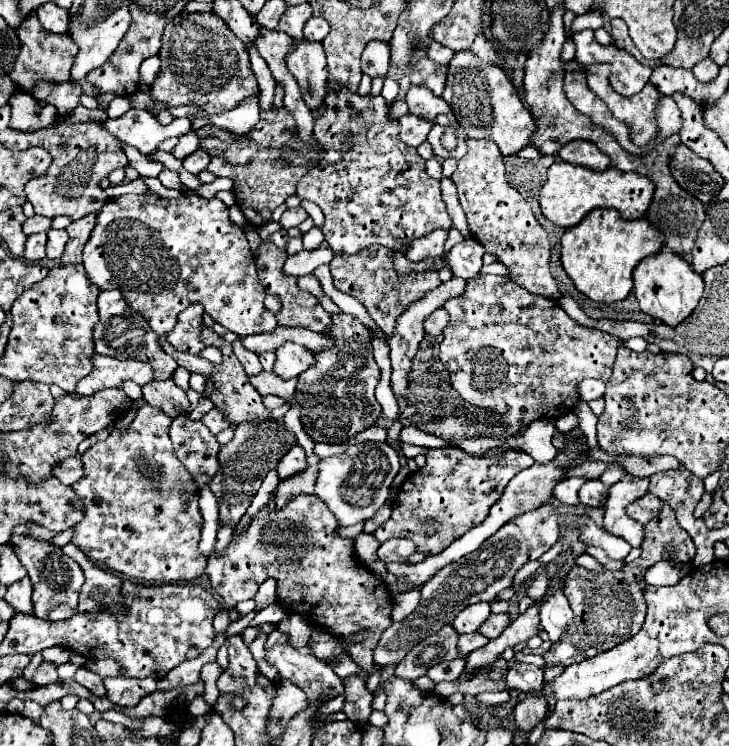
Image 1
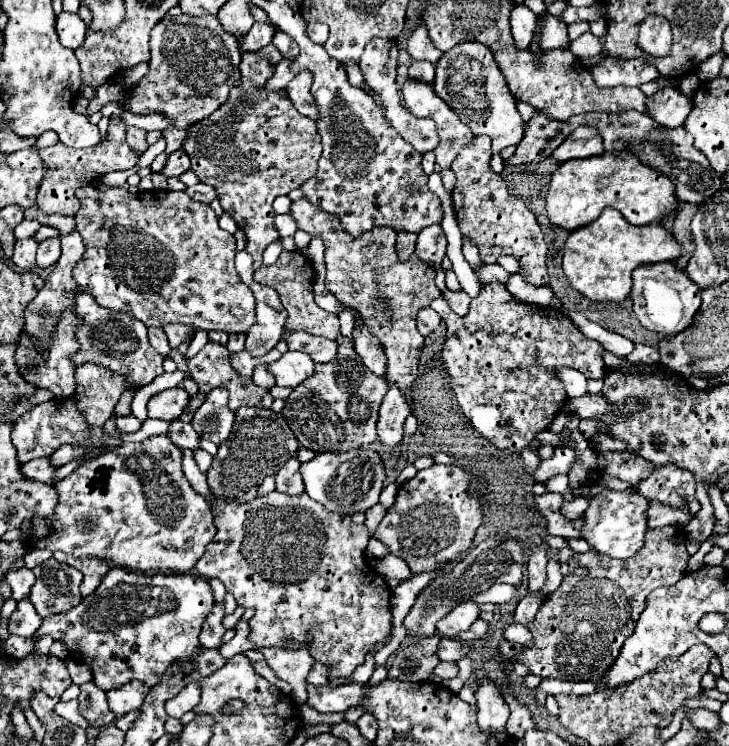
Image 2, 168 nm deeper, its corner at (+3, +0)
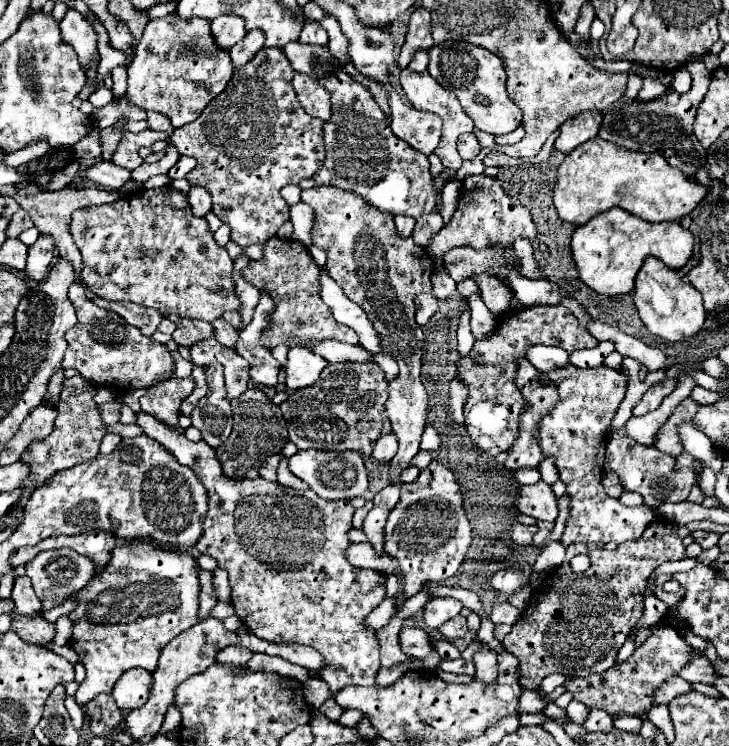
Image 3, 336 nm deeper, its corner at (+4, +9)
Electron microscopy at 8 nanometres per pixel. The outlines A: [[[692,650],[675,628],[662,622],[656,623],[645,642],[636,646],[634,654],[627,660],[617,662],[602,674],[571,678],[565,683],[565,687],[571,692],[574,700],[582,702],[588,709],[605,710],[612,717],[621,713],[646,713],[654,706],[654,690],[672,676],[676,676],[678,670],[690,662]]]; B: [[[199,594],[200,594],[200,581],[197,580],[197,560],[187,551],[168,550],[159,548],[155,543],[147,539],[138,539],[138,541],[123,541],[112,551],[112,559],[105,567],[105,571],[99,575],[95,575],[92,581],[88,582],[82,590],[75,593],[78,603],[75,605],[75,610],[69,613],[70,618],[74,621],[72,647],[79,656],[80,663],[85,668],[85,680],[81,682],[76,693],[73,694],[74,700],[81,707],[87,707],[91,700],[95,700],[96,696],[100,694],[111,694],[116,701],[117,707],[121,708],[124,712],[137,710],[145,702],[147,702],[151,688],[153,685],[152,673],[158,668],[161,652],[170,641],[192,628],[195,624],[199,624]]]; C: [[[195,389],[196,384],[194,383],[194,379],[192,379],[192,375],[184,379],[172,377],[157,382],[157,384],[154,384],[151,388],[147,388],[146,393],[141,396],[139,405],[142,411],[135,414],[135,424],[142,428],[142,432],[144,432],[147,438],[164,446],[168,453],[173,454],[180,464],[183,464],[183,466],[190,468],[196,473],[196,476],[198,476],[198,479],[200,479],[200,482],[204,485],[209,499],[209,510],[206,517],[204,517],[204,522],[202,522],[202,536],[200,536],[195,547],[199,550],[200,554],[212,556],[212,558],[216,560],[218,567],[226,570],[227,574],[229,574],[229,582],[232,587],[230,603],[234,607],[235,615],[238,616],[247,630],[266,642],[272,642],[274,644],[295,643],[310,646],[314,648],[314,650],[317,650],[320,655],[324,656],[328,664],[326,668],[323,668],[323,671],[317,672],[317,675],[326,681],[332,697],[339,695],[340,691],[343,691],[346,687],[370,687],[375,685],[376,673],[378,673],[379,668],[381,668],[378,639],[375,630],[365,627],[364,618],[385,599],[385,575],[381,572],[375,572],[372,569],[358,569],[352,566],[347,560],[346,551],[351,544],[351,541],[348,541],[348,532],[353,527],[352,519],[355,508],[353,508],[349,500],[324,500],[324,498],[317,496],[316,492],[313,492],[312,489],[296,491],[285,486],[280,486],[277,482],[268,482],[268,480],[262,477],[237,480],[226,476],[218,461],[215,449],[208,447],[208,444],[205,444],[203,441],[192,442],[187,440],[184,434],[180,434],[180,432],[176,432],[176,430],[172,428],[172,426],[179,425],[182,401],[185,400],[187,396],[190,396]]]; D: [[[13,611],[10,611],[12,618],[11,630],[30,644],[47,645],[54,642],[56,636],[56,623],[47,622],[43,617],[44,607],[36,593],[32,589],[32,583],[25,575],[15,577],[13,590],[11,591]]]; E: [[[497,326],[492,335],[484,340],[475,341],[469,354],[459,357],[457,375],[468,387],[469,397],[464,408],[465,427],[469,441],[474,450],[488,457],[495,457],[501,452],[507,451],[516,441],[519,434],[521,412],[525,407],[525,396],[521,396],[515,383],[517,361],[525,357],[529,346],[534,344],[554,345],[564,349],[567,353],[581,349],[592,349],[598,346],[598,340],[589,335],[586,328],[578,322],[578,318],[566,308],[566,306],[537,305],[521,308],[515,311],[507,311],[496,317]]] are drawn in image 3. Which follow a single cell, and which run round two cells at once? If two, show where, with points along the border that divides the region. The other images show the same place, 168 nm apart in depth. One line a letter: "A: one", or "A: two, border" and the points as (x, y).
A: one
B: two, border (151, 673), (142, 667), (132, 667), (115, 682), (111, 693)
C: two, border (142, 411), (157, 419), (171, 426)
D: two, border (13, 611), (17, 614), (33, 618), (39, 614), (42, 615)
E: one

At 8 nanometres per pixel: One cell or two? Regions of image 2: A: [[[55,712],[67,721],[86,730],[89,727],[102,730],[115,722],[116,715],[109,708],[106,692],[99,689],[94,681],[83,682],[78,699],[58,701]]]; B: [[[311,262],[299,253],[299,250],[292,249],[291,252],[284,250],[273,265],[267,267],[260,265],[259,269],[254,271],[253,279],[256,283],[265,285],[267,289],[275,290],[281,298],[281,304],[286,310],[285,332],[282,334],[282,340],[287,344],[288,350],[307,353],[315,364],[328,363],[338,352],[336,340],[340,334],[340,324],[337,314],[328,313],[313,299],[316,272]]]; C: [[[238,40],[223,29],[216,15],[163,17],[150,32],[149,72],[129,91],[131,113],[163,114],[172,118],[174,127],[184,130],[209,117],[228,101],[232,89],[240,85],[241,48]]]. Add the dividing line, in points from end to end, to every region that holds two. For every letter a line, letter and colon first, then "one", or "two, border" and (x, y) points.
A: two, border (78, 699), (79, 713), (88, 725)
B: two, border (285, 331), (305, 330), (312, 334), (319, 334), (335, 340)
C: one

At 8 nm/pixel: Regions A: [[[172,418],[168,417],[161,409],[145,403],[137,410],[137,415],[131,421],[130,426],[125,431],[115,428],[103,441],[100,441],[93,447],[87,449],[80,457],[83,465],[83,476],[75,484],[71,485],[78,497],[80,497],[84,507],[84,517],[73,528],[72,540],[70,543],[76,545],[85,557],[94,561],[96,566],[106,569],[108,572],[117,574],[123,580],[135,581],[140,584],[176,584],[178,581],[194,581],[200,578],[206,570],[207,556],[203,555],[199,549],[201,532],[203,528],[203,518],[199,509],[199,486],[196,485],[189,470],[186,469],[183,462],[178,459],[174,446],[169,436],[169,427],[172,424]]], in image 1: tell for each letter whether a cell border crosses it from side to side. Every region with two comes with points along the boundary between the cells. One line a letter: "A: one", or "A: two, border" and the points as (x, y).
A: one

